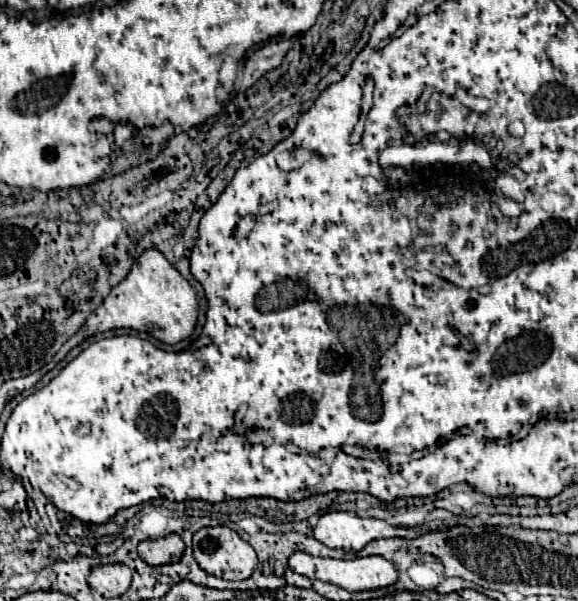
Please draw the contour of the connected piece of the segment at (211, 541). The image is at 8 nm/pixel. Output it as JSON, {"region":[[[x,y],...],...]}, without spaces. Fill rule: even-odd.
{"region":[[[204,527],[194,533],[194,559],[206,573],[222,577],[226,581],[248,579],[258,565],[254,549],[246,541],[242,541],[236,531],[228,527]]]}

